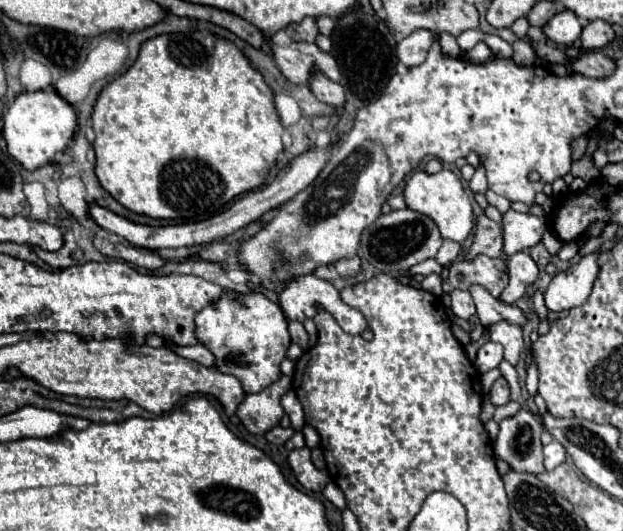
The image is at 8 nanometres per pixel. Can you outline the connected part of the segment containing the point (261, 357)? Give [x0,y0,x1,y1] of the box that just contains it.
[195,291,291,393]

